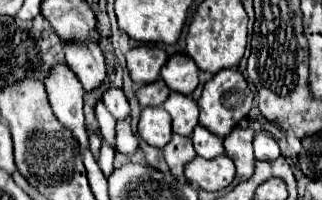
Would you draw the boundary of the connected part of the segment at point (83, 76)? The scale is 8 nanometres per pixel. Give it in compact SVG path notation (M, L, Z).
M64 43L66 63L76 73L84 89L90 93L106 77L104 55L96 43Z

